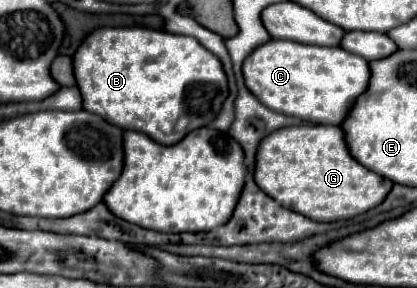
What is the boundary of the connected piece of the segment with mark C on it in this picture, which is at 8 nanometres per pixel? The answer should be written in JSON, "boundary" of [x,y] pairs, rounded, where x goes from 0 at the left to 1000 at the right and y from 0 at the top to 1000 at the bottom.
{"boundary":[[[647,135],[628,163],[619,163],[585,212],[580,253],[604,323],[614,323],[614,337],[624,337],[624,351],[633,351],[633,365],[643,365],[647,378],[691,392],[734,427],[772,427],[772,434],[820,434],[854,344],[882,309],[882,281],[887,281],[887,226],[863,191],[835,184],[820,163],[763,163],[763,156],[729,156],[729,149],[676,142],[676,135]]]}

